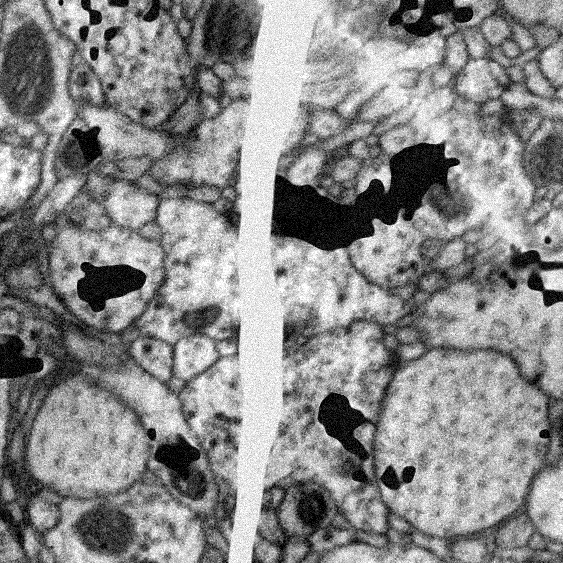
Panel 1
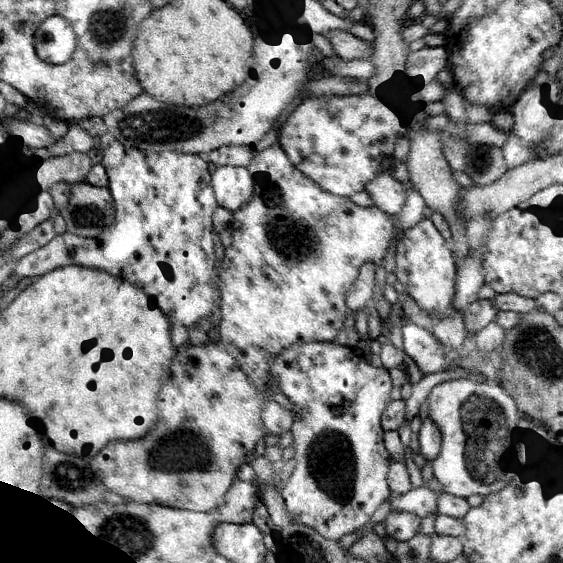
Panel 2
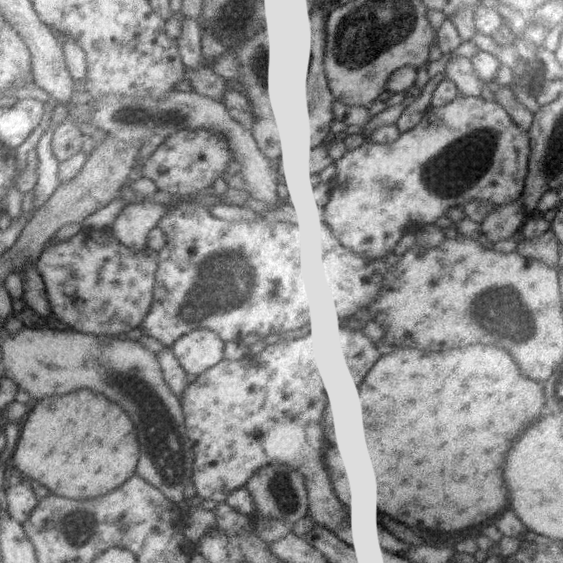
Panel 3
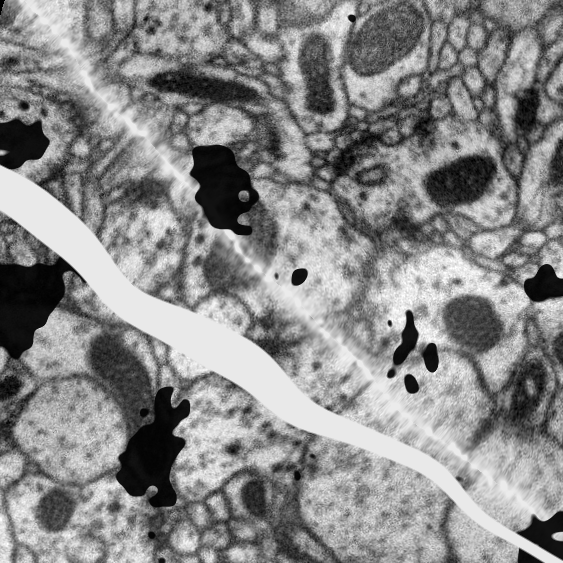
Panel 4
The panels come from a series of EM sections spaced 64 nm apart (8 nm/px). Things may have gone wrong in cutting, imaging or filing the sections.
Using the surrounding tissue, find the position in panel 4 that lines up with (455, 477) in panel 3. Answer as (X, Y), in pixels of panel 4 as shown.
(400, 523)

